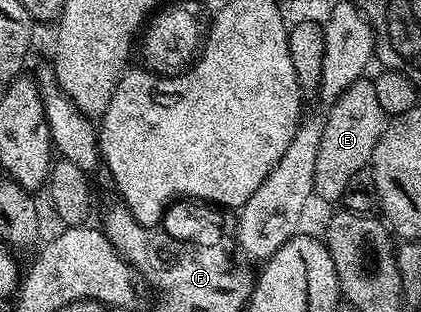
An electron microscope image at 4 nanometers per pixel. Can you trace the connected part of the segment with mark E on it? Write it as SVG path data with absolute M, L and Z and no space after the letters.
M362 79L351 83L341 97L328 106L329 114L324 114L323 137L319 139L319 155L315 159L314 194L325 201L340 202L347 182L355 171L366 168L372 162L373 152L383 135L387 124L387 114L379 107L372 80Z

